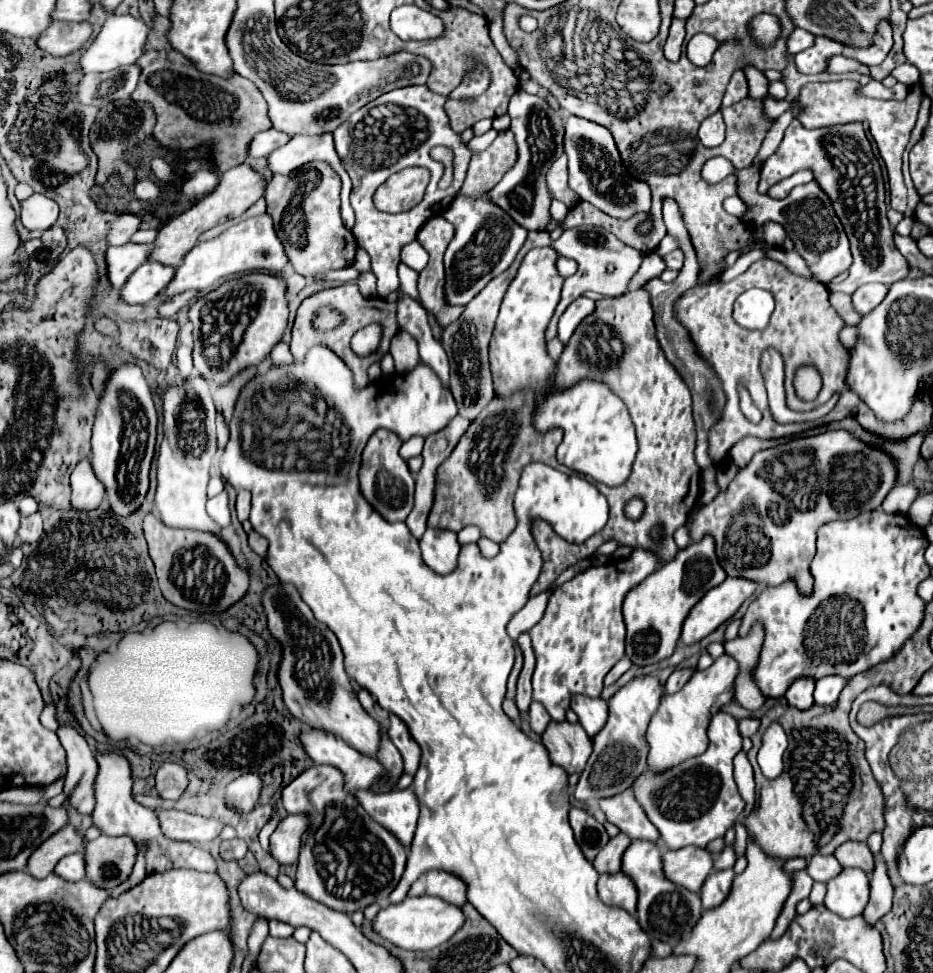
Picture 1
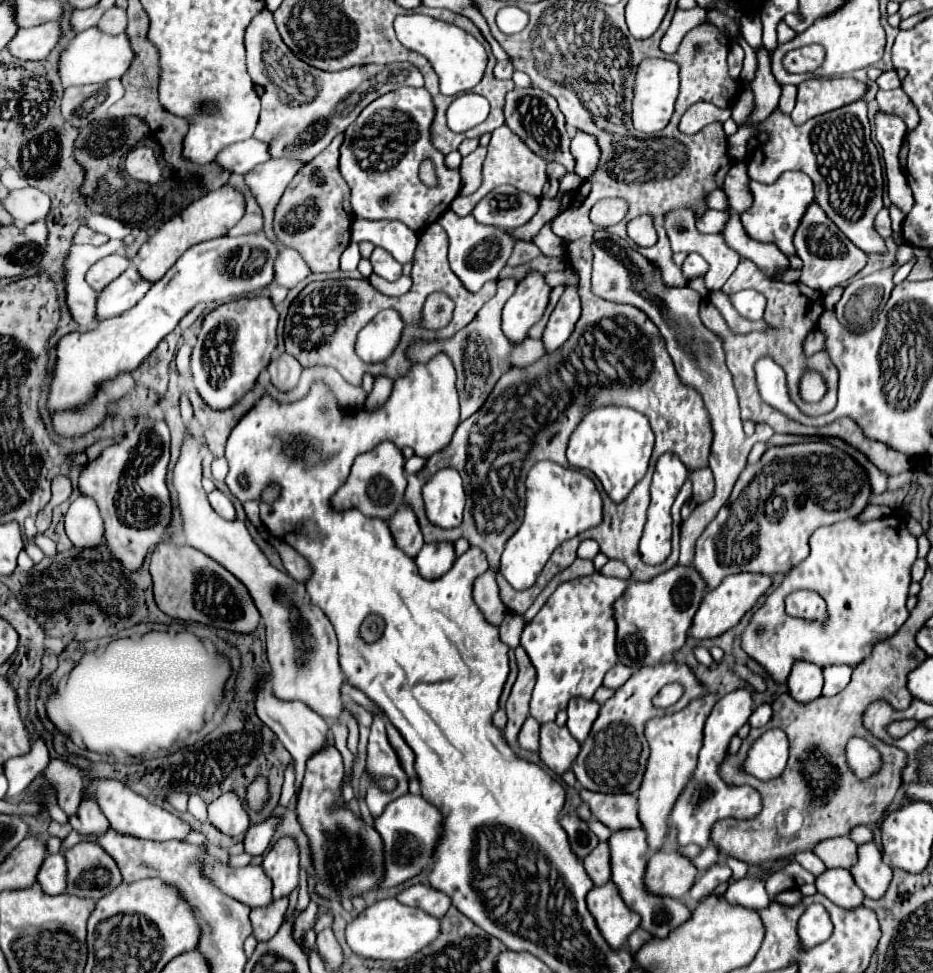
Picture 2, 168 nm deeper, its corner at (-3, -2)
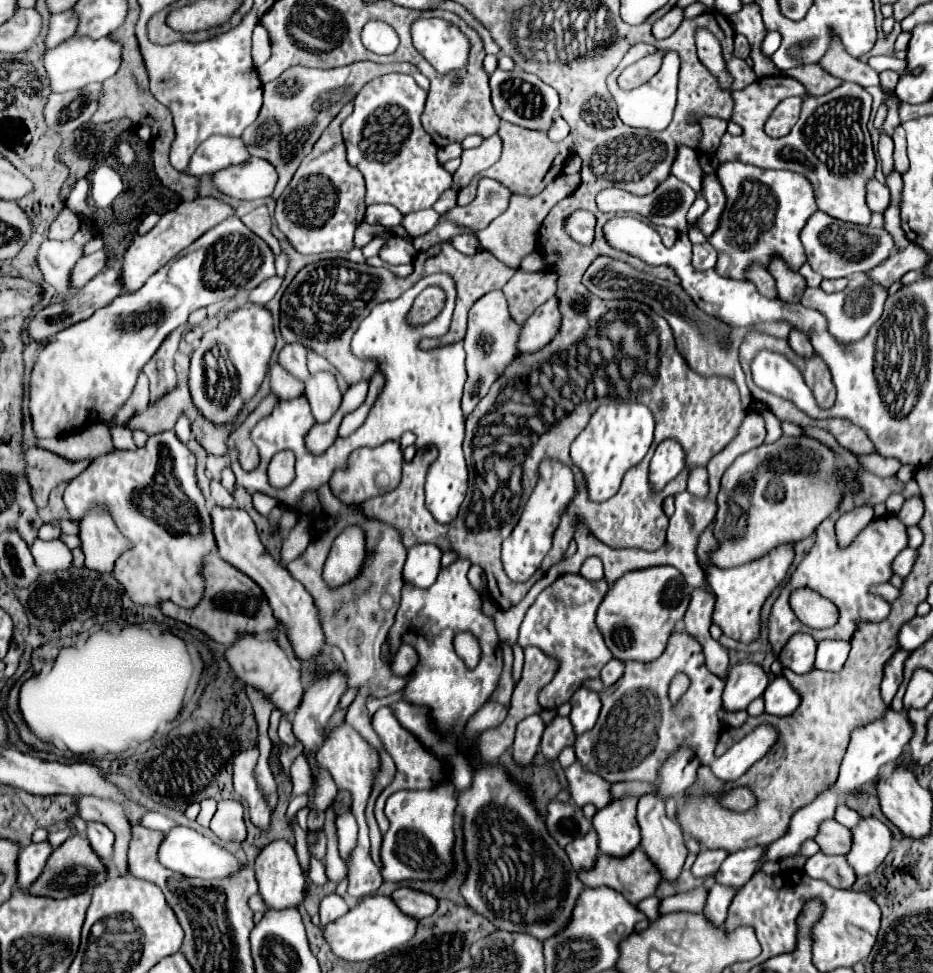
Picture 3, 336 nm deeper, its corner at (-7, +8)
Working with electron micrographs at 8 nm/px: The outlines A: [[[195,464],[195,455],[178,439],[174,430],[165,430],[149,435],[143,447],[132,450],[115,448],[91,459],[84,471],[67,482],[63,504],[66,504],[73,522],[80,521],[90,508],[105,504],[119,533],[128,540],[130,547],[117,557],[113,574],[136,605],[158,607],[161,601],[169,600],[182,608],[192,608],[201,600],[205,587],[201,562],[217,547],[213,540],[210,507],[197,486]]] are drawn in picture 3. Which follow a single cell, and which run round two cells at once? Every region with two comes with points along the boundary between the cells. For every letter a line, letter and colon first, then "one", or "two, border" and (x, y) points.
A: one

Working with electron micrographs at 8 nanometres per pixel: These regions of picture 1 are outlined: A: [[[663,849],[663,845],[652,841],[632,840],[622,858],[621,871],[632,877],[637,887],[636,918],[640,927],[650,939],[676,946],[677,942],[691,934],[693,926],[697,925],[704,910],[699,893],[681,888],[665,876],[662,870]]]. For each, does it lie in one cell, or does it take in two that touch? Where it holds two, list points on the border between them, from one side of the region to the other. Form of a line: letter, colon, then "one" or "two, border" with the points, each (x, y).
A: one

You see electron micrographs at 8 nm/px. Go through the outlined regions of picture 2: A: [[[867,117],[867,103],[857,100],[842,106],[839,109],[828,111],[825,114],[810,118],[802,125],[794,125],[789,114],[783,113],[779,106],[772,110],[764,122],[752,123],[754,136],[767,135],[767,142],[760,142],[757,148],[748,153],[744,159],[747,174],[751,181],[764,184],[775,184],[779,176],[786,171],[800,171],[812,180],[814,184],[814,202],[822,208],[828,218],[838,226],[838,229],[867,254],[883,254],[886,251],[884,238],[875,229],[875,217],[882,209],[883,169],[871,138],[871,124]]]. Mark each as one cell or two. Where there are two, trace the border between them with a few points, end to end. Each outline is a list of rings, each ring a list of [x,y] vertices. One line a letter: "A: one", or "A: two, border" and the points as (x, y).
A: one

